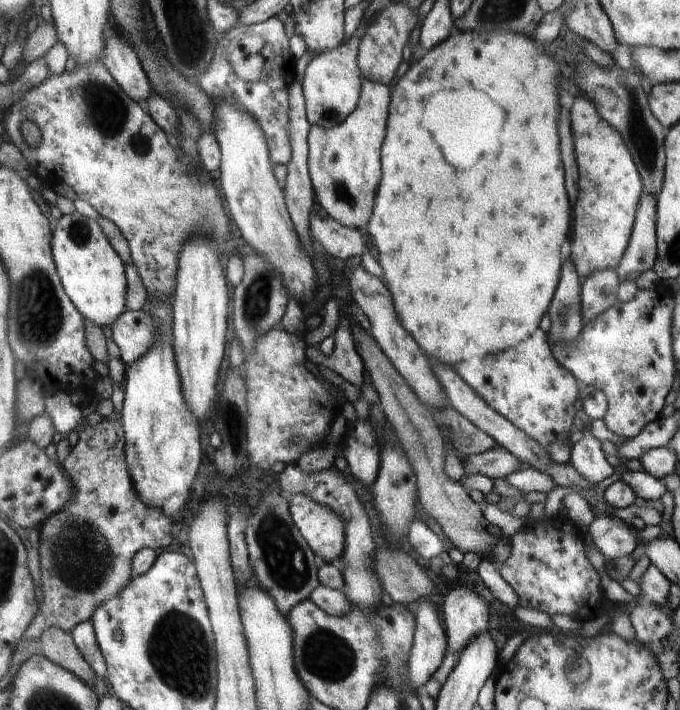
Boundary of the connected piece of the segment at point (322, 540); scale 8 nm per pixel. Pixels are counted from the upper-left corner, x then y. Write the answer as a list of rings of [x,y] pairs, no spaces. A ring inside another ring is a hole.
[[[306,494],[289,497],[289,511],[294,524],[318,556],[319,561],[331,563],[342,557],[345,544],[344,520],[328,506],[314,502]]]

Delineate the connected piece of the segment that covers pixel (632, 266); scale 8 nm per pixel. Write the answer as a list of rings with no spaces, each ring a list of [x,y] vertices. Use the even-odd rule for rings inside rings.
[[[646,192],[642,195],[628,250],[625,251],[620,266],[615,268],[619,280],[624,281],[632,274],[642,274],[652,269],[656,262],[656,203],[657,196],[654,194]]]

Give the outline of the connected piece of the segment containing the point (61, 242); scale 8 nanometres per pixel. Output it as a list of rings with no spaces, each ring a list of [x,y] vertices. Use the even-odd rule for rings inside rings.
[[[78,211],[62,216],[55,229],[53,251],[66,292],[86,318],[106,328],[112,327],[129,311],[130,288],[126,263],[114,250],[96,219]]]

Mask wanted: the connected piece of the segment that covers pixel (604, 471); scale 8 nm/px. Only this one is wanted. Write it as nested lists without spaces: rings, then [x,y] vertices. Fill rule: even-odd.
[[[590,430],[584,431],[581,436],[570,452],[570,464],[586,478],[586,482],[599,483],[615,472],[614,467],[606,459],[601,442],[592,436]]]

